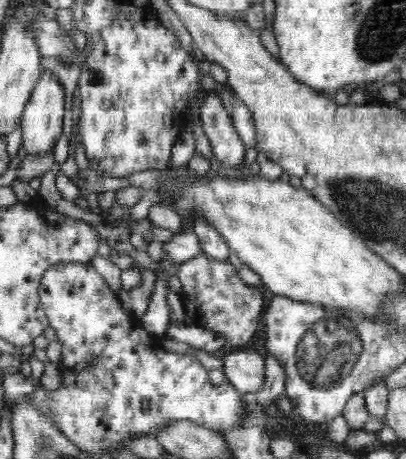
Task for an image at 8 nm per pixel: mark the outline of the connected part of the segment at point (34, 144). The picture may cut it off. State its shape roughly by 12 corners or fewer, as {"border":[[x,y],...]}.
{"border":[[43,71],[20,118],[23,150],[54,152],[65,90]]}

